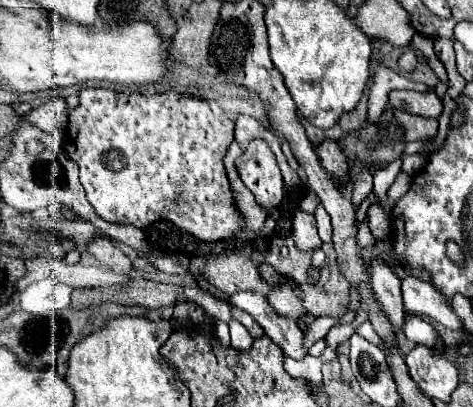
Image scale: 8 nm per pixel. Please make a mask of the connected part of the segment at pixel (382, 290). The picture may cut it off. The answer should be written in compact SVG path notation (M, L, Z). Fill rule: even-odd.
M372 259L372 291L380 309L388 317L392 329L400 329L404 323L404 303L400 293L400 279L380 259Z

